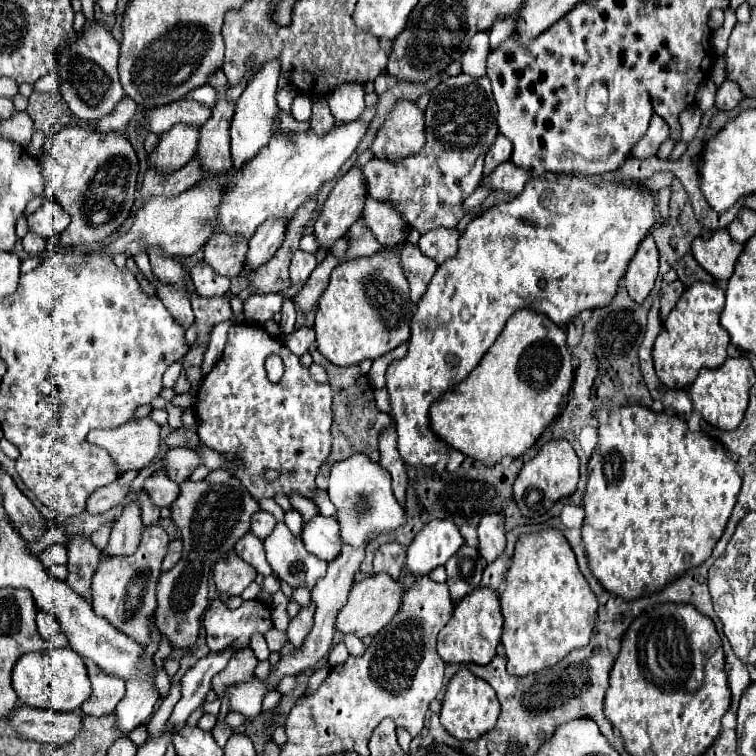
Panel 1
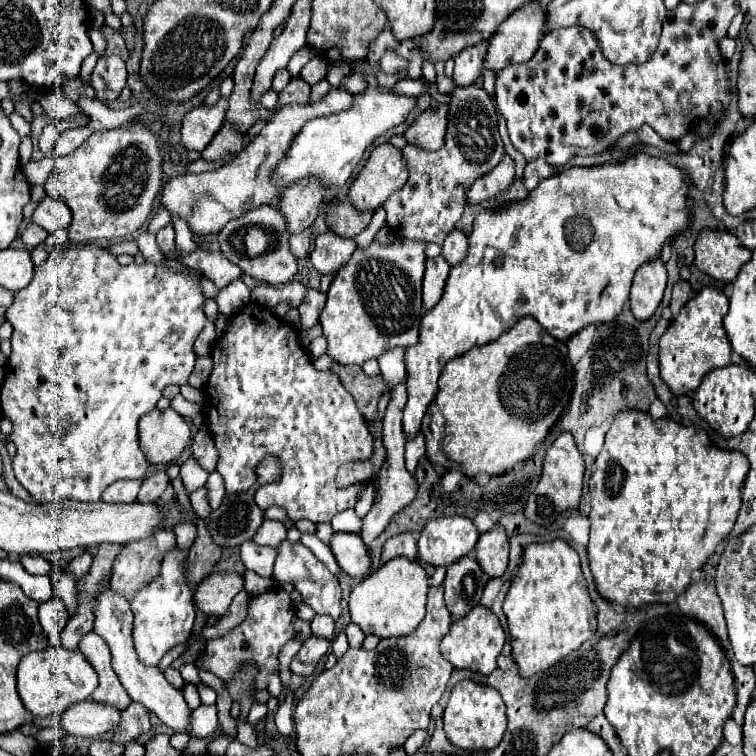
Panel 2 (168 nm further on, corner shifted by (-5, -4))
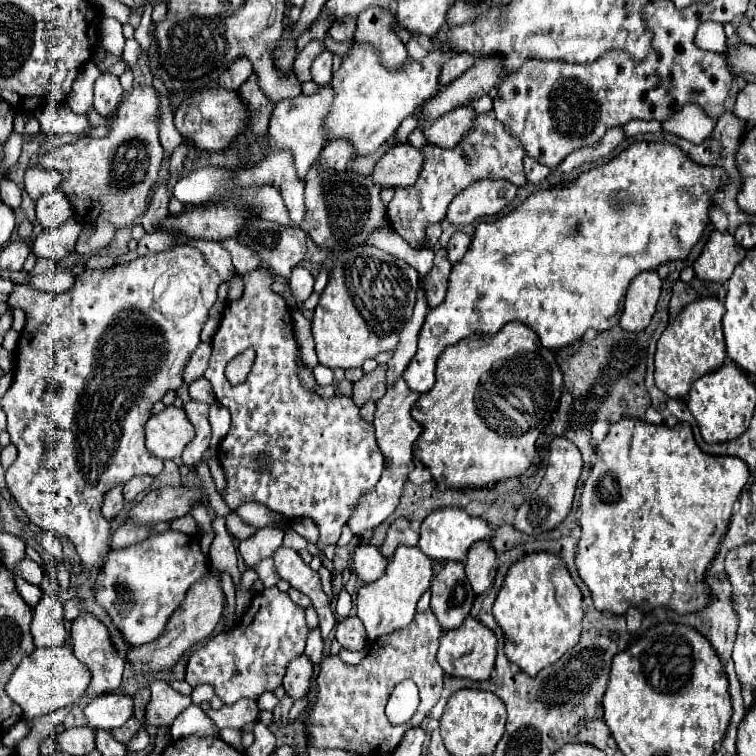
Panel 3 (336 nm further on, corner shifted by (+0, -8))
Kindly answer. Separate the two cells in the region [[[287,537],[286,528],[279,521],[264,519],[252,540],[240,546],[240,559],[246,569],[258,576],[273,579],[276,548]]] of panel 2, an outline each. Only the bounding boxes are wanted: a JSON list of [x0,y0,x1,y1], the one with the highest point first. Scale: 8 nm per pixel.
[[252,518,287,548],[240,540,276,579]]

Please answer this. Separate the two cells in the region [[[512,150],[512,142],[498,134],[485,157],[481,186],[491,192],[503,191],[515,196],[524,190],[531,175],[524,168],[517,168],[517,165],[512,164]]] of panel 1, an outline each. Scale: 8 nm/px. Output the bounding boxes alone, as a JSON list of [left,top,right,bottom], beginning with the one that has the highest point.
[[483,134,512,176],[481,161,531,195]]

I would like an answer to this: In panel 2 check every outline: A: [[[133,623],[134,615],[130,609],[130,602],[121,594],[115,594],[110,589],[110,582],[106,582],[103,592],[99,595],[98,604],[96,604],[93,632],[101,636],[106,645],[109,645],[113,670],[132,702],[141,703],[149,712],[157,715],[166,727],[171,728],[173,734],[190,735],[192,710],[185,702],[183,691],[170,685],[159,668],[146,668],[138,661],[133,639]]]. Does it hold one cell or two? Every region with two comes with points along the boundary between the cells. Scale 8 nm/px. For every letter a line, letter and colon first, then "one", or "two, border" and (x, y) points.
A: one

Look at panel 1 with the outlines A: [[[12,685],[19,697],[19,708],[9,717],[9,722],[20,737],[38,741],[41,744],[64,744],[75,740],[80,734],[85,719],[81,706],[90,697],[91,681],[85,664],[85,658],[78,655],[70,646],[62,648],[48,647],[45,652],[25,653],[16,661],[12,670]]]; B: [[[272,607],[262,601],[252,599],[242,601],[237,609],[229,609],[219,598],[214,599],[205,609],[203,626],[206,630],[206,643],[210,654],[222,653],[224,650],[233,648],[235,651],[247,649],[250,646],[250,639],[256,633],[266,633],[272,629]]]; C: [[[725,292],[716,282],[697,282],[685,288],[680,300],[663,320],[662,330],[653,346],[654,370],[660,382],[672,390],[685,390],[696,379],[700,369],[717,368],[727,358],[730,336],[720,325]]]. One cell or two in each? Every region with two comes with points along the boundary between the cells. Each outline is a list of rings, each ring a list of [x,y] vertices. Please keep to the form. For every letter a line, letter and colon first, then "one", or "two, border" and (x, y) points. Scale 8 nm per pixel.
A: two, border (20, 705), (50, 708), (53, 711), (73, 711), (76, 708), (80, 708)
B: one
C: one

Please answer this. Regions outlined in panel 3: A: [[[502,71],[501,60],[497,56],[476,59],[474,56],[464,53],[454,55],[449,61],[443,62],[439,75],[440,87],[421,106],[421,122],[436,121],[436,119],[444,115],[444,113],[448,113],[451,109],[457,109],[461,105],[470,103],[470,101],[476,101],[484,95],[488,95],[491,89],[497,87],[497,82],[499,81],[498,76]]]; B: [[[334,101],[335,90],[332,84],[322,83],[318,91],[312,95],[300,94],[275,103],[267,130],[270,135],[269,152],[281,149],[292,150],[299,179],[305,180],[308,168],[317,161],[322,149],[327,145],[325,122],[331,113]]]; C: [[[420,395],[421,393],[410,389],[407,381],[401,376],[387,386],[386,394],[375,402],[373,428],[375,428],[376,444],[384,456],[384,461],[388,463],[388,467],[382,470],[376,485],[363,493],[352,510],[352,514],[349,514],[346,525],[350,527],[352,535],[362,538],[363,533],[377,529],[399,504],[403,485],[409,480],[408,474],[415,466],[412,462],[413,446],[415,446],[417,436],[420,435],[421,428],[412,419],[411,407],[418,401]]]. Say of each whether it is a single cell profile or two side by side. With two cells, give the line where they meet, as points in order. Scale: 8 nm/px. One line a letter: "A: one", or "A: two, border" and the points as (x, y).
A: two, border (476, 59), (471, 67), (461, 75), (450, 83), (440, 86)
B: one
C: one

